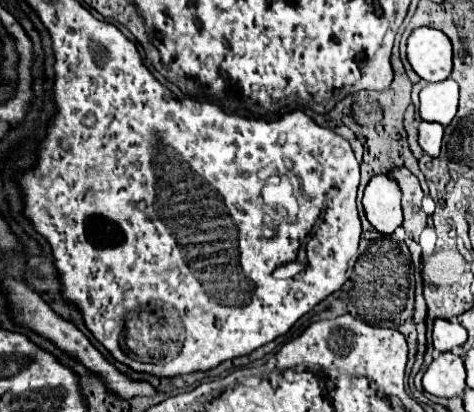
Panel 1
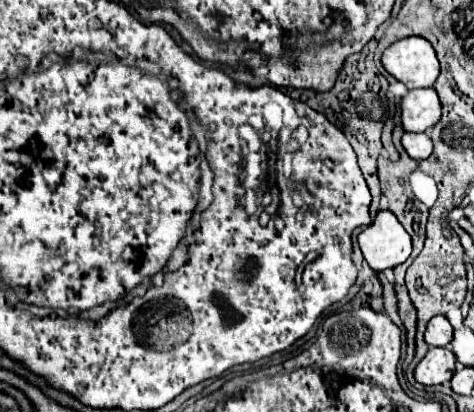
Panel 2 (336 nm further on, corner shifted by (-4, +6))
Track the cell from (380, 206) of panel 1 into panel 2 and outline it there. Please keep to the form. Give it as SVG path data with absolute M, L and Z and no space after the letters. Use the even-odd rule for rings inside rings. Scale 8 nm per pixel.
M379 211L375 221L357 235L359 249L373 271L393 269L411 255L411 237L391 211Z

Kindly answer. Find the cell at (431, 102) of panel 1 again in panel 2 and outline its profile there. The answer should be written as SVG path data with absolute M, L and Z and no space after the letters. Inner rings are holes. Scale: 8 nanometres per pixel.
M411 89L399 105L401 125L407 133L423 133L441 117L441 103L435 89Z

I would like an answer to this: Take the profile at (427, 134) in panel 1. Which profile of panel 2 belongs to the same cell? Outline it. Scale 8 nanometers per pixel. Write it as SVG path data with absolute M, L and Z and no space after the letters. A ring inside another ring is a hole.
M405 133L401 137L401 145L405 147L407 155L411 159L417 159L417 161L427 159L433 151L433 143L431 143L427 133Z

